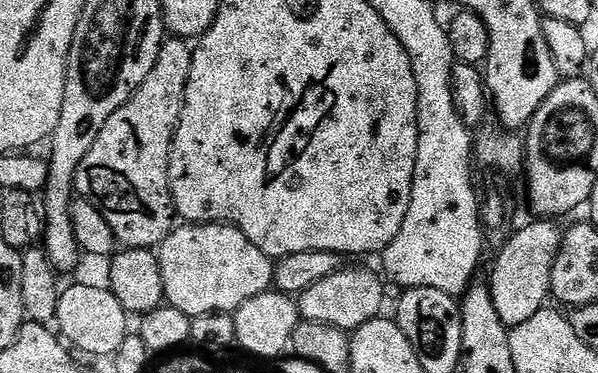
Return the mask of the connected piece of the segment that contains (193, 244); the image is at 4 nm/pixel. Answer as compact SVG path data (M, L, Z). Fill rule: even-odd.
M184 223L173 228L158 247L164 296L187 317L207 313L235 314L250 298L273 288L273 258L268 257L235 225Z

